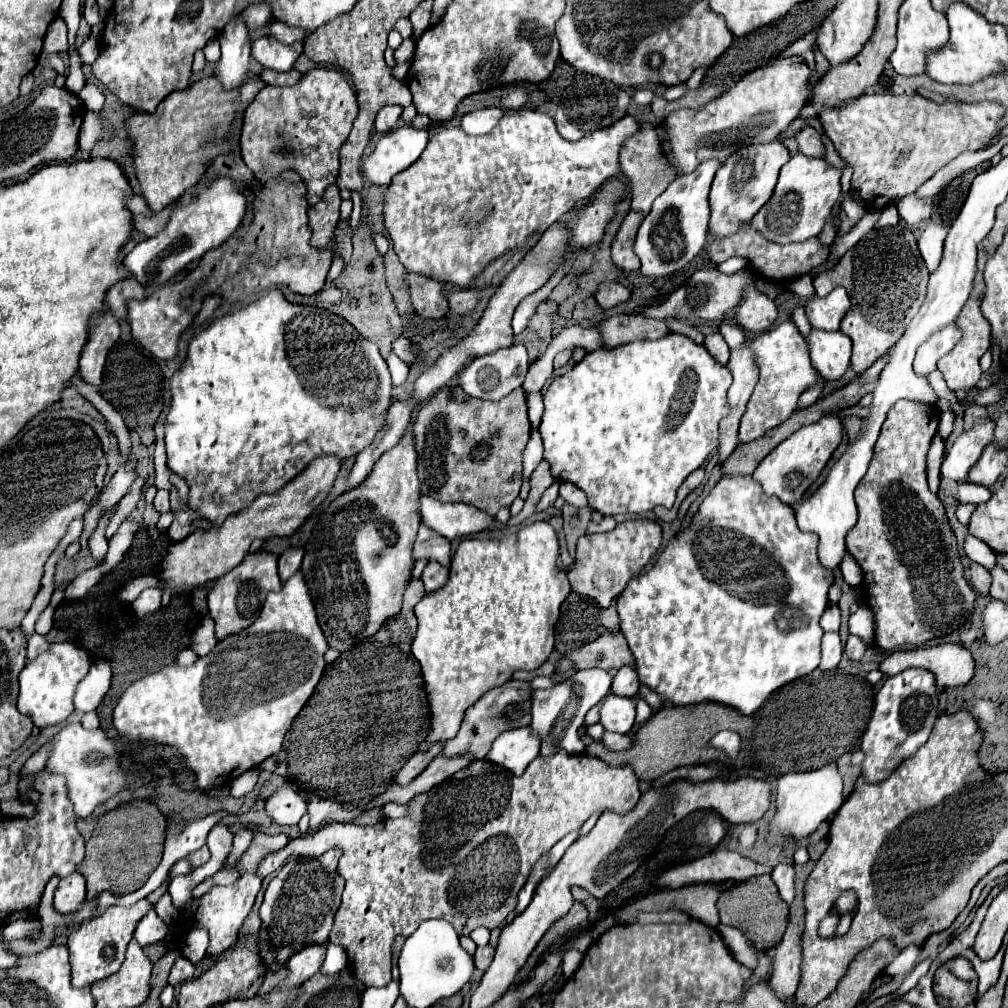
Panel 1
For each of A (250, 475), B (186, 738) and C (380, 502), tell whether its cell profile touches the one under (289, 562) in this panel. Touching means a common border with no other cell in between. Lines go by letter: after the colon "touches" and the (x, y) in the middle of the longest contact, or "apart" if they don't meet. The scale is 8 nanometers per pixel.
A: apart
B: touches (291, 576)
C: touches (302, 559)

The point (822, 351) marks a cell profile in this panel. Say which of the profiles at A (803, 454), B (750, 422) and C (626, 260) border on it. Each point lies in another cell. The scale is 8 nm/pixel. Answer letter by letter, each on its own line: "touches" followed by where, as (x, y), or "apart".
A: apart
B: touches (809, 356)
C: apart

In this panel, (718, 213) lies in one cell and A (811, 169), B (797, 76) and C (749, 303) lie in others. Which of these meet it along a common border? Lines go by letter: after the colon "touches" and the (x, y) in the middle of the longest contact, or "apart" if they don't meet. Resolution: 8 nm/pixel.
A: touches (773, 188)
B: touches (747, 145)
C: apart

